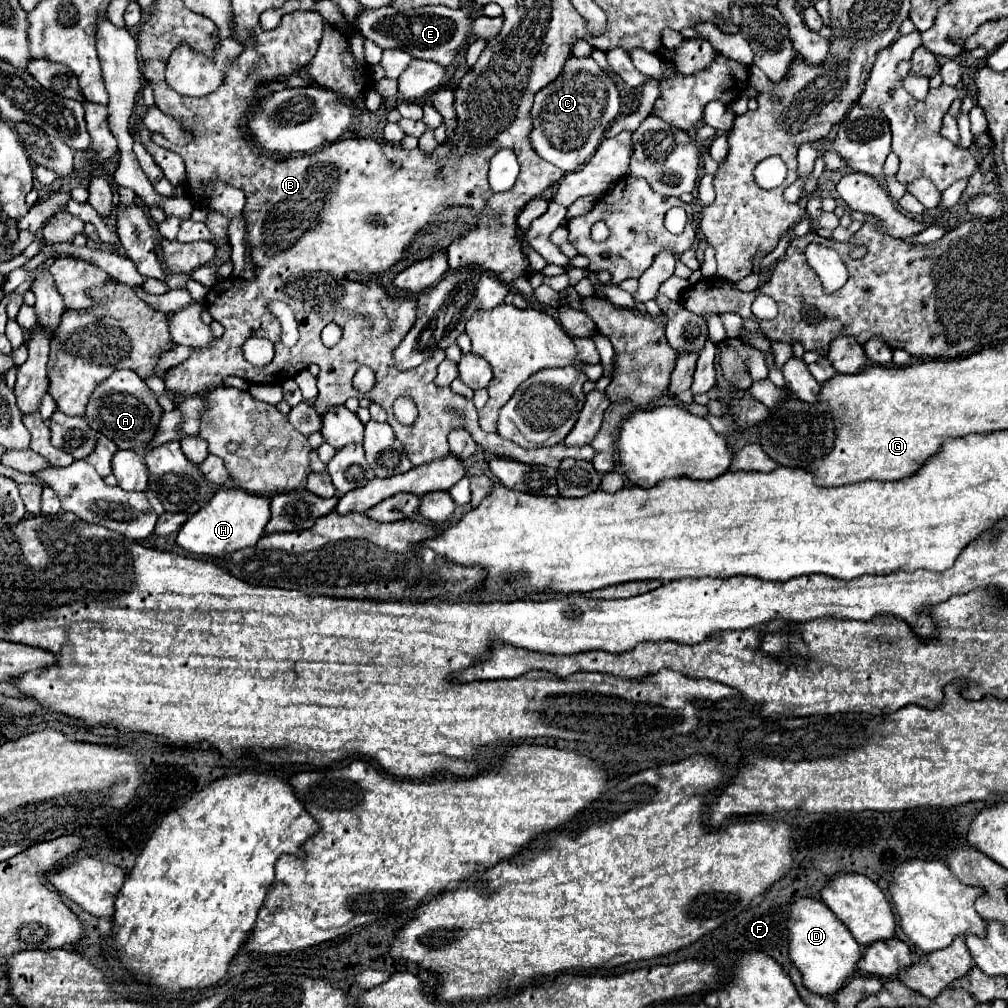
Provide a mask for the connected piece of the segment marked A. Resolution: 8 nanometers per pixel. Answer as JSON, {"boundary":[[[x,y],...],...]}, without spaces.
{"boundary":[[[116,370],[102,384],[98,384],[86,404],[86,414],[84,414],[92,430],[102,432],[110,440],[114,440],[118,448],[136,452],[146,450],[146,444],[156,432],[160,416],[162,408],[156,402],[156,394],[132,370]]]}

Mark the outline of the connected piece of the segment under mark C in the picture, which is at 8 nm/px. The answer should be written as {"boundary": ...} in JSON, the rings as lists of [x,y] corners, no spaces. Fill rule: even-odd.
{"boundary":[[[590,56],[588,58],[568,58],[560,76],[544,86],[532,106],[532,130],[530,144],[534,152],[562,168],[564,172],[574,172],[584,166],[590,156],[594,156],[598,144],[604,140],[604,132],[616,120],[620,112],[620,92],[612,76],[602,70]]]}

